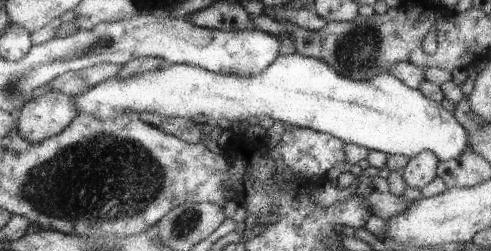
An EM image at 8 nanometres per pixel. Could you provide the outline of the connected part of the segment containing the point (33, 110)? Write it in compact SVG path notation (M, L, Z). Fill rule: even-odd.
M60 91L44 92L29 100L17 114L20 136L42 142L60 134L79 113L76 97Z

